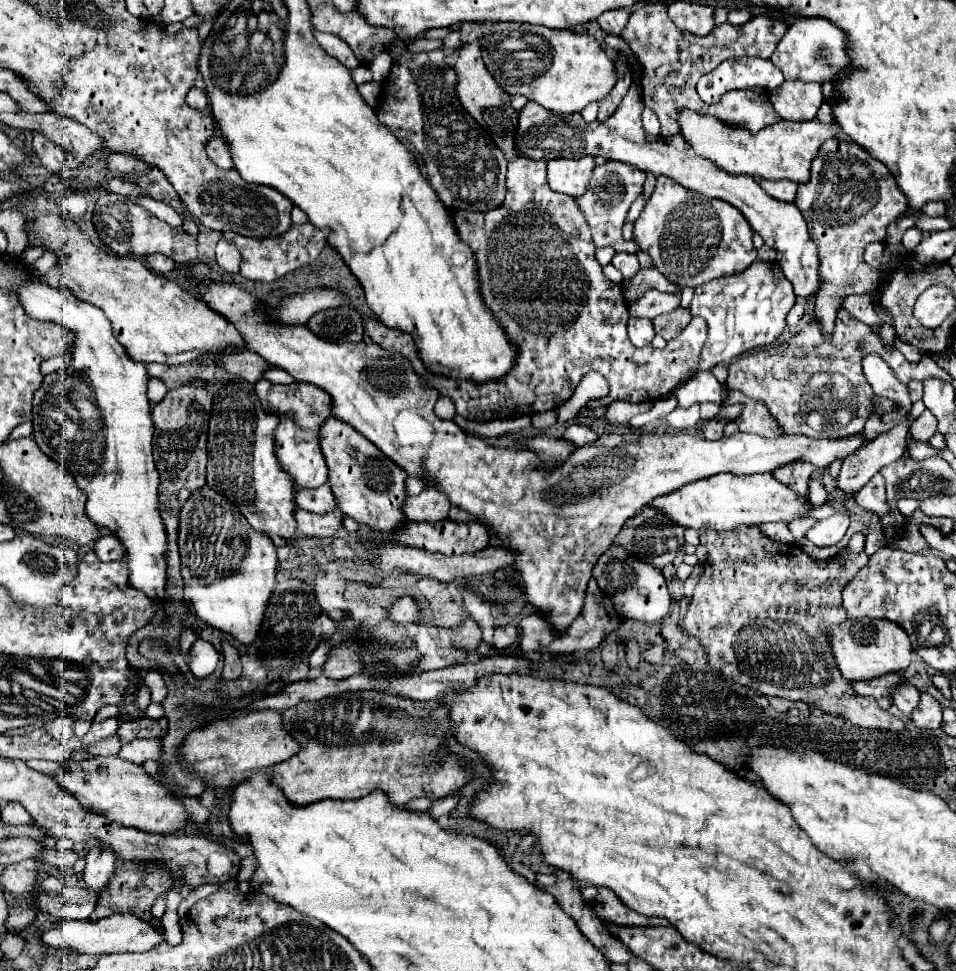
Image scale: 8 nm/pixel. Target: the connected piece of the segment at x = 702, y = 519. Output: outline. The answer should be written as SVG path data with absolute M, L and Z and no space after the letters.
M720 473L714 477L706 477L688 485L682 485L680 489L674 489L668 495L656 497L648 503L648 507L654 507L656 511L664 513L672 523L680 527L692 527L692 529L734 529L738 523L744 525L760 525L770 521L792 521L798 517L804 517L806 513L806 497L796 495L790 487L782 485L774 479L770 473L762 475L732 475L732 473Z

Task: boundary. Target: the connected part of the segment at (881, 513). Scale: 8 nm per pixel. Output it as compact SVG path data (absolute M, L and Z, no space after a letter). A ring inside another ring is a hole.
M880 473L874 475L874 479L870 479L860 493L854 495L856 503L860 503L866 511L874 511L878 513L878 517L886 517L888 515L888 505L886 505L886 493L884 493L884 477L880 477Z

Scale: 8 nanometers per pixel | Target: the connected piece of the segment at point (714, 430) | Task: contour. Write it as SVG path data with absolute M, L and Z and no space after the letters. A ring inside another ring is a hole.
M712 421L712 423L706 425L706 429L702 433L704 433L704 437L708 437L708 440L713 440L713 437L719 438L723 436L724 427L726 427L724 421Z

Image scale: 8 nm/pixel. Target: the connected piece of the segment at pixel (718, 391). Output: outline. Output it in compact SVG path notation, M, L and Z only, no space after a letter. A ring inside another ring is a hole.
M700 371L692 381L686 381L676 389L676 397L682 407L690 407L694 403L722 403L726 389L722 391L722 383L718 383L710 371Z

